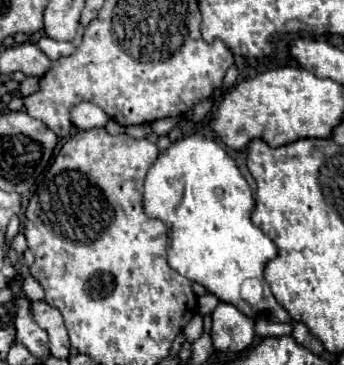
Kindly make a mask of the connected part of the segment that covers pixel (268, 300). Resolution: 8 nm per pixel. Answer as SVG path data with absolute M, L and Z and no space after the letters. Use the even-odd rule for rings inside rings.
M192 134L184 136L176 142L172 142L146 174L146 186L144 186L144 210L146 216L162 220L170 228L170 248L168 248L168 264L182 276L186 276L192 282L202 284L208 292L218 296L222 302L228 302L240 312L244 312L248 318L258 318L266 316L268 320L274 322L286 322L290 324L292 318L290 314L274 300L268 284L264 282L264 266L268 260L276 256L276 246L274 242L264 236L260 228L256 228L250 222L250 212L254 208L254 198L252 190L246 182L246 178L240 174L236 162L228 156L228 152L212 138ZM246 278L258 278L264 282L264 298L260 304L252 306L242 300L240 296L240 286Z

